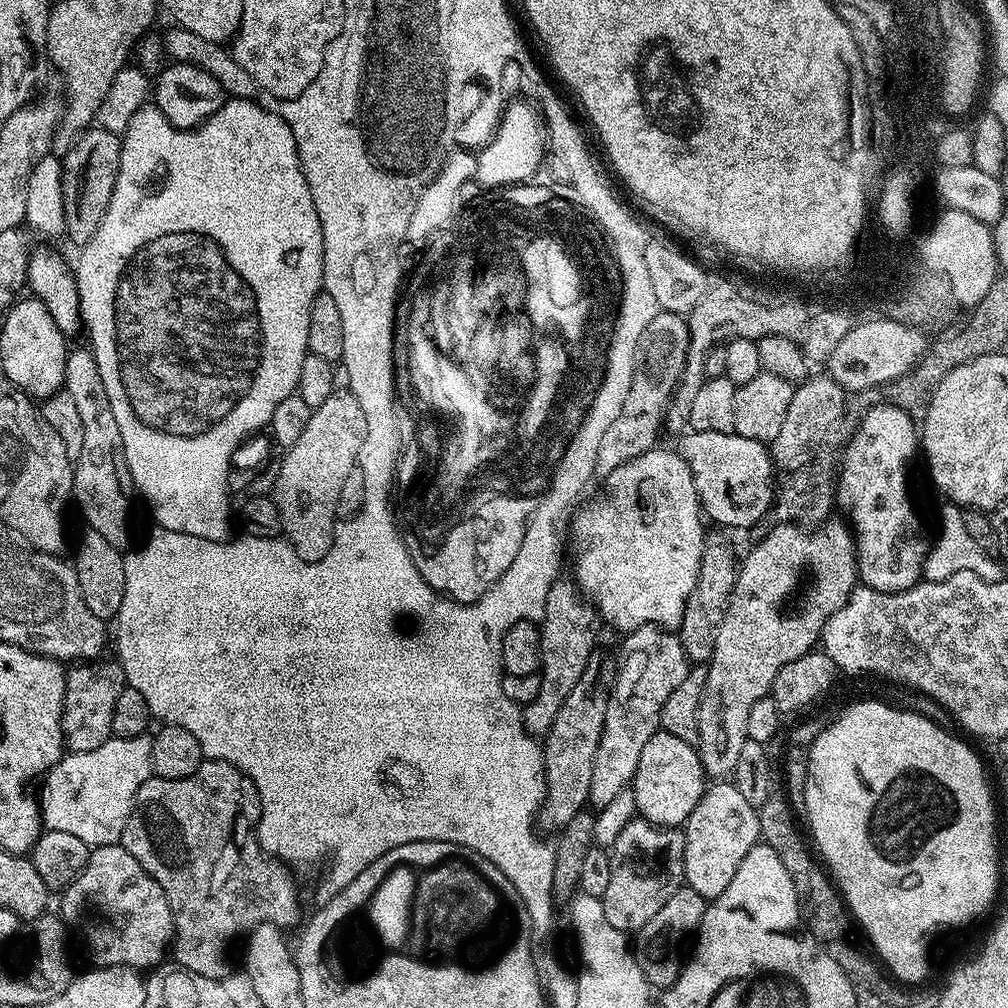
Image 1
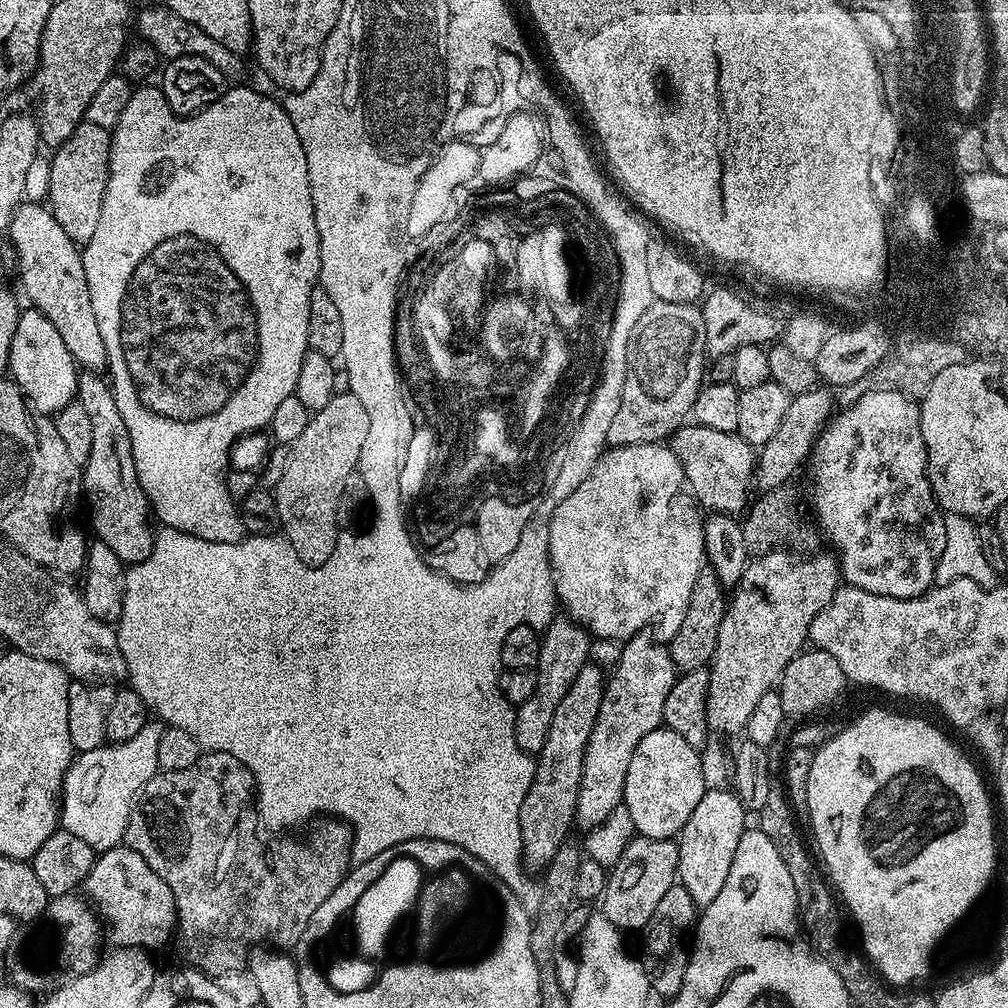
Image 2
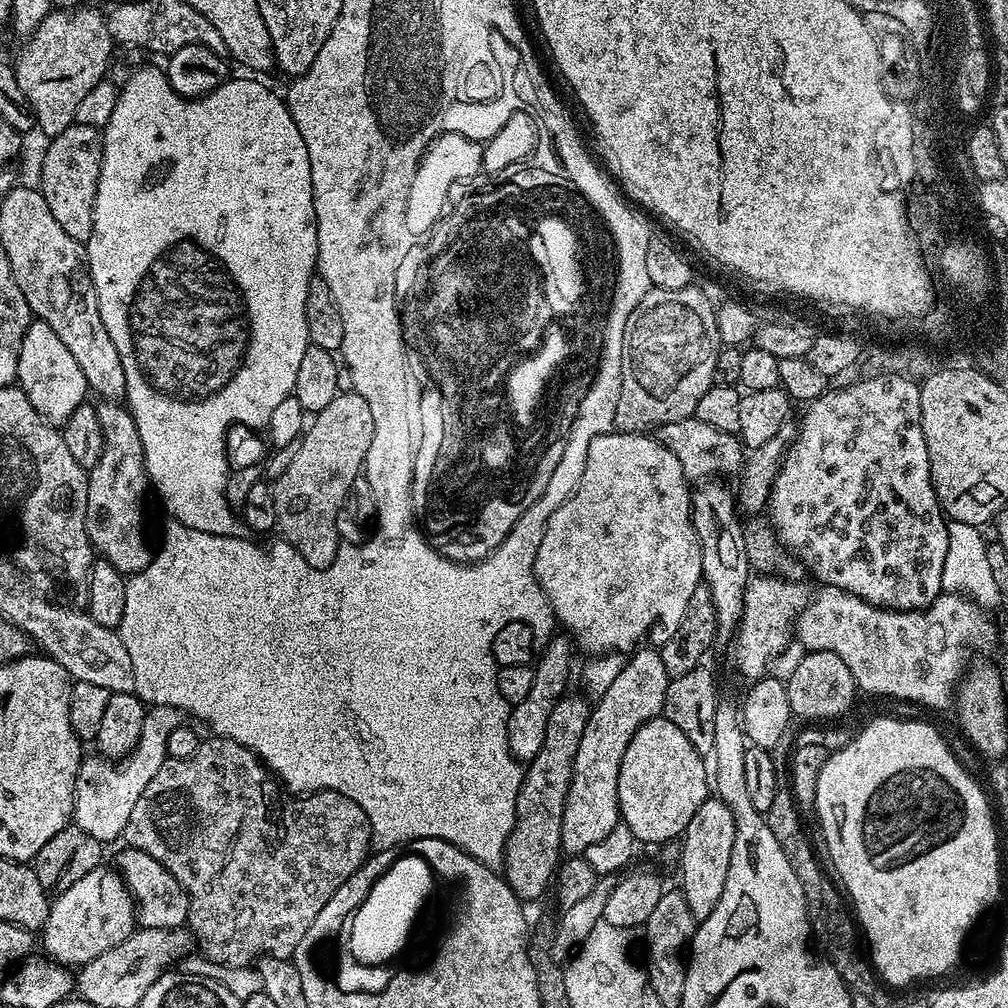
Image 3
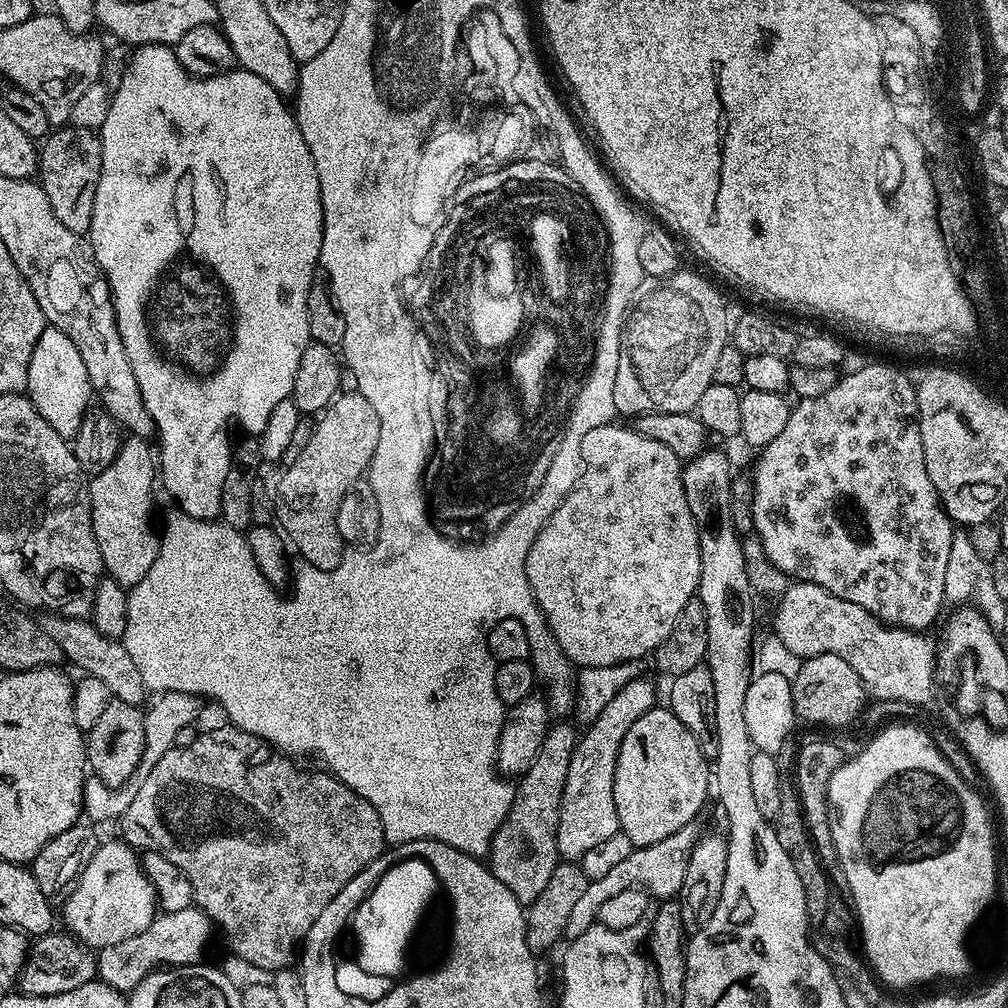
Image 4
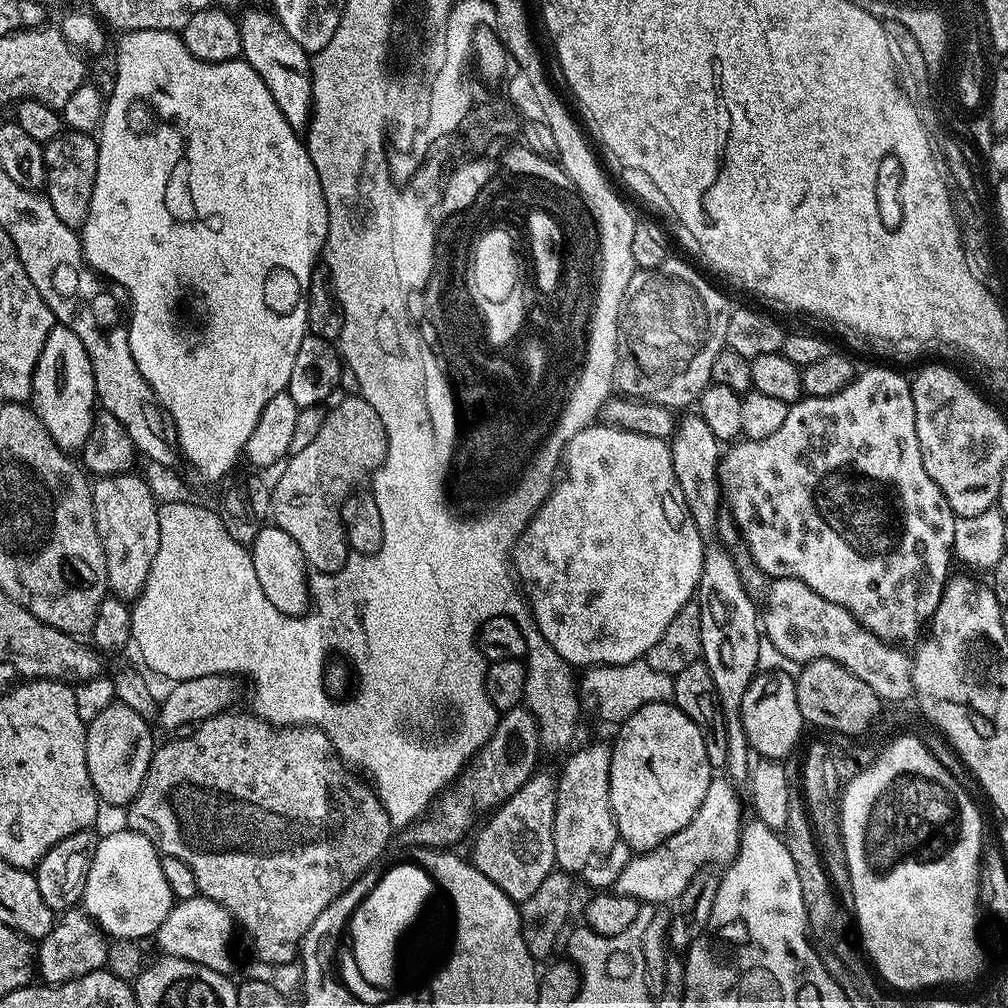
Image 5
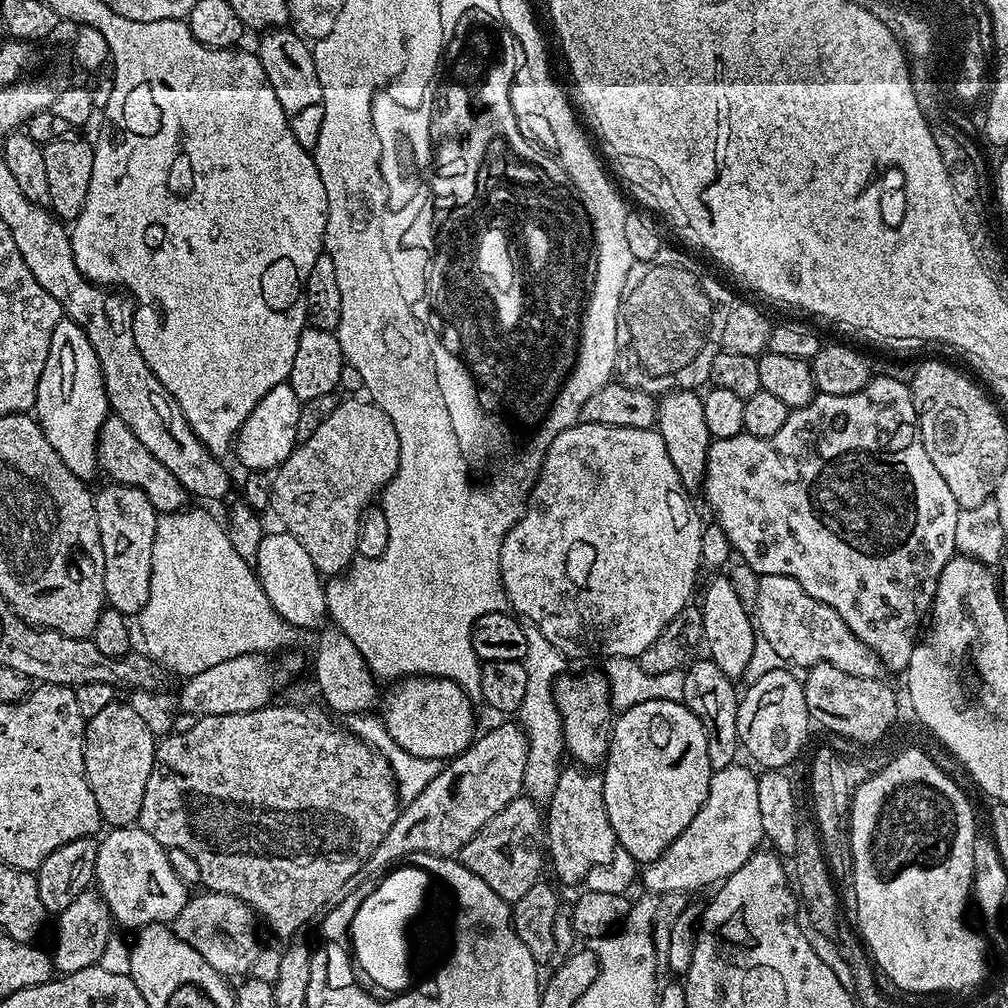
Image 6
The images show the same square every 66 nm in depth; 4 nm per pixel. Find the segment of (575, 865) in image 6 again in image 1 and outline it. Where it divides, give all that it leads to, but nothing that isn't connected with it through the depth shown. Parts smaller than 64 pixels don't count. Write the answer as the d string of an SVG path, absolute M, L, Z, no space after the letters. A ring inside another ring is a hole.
M647 624L627 633L618 656L620 661L610 702L606 706L606 722L602 726L598 752L594 754L594 770L590 770L588 804L596 810L631 785L638 770L638 758L642 758L642 749L656 732L661 731L662 702L670 698L670 693L681 684L682 678L686 678L690 667L679 635L659 624Z

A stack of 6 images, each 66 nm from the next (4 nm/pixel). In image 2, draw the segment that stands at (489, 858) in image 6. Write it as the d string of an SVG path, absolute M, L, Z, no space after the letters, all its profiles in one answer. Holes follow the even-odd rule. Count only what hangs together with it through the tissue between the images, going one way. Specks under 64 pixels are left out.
M591 662L584 664L582 670L578 670L578 678L574 678L574 686L566 690L566 698L562 698L562 702L558 702L558 710L554 710L554 718L546 734L546 746L542 746L535 757L536 780L530 786L520 811L524 862L529 869L547 869L554 854L558 854L558 846L562 846L569 835L568 827L573 827L578 790L582 786L584 751L586 742L590 742L590 730L594 730L594 722L598 718L605 683L603 669Z

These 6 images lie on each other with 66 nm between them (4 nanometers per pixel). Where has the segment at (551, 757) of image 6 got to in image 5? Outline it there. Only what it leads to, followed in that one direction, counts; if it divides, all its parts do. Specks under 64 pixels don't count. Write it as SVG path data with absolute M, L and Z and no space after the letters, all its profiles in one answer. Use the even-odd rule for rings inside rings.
M529 605L525 608L504 608L504 612L501 612L499 616L510 617L525 633L528 650L524 659L527 670L524 704L534 713L538 722L541 745L547 751L550 749L558 752L571 744L578 714L580 708L582 709L575 690L576 678L575 675L572 676L573 667L554 650L554 646L546 642L546 638L543 638Z

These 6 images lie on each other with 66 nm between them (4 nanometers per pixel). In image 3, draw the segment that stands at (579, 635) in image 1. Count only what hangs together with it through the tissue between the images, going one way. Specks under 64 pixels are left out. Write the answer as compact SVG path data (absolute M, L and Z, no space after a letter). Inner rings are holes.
M553 635L535 661L536 673L534 674L534 686L530 686L530 694L522 698L522 702L511 705L508 713L508 745L513 756L521 762L531 762L538 754L538 750L542 750L550 710L554 710L560 697L569 691L568 675L572 672L572 652L574 653L574 644L567 635Z

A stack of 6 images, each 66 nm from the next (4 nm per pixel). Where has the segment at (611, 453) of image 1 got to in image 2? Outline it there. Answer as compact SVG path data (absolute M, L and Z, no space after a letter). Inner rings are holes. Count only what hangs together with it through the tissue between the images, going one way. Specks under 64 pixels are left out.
M653 299L628 340L626 382L618 414L610 422L608 444L621 448L667 441L691 417L694 398L698 398L705 383L706 353L700 308L695 303Z

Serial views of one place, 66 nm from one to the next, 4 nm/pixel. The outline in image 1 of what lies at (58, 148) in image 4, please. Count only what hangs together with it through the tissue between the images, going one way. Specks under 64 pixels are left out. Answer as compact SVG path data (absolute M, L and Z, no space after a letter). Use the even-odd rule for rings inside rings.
M99 126L87 128L74 142L64 157L64 232L82 246L94 238L106 206L110 206L110 194L114 194L114 182L118 178L121 137Z

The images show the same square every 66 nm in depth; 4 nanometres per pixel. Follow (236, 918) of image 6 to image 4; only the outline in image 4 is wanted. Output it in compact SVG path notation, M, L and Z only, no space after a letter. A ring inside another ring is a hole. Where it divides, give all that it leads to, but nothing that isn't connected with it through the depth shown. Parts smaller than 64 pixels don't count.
M193 906L186 910L164 912L134 938L106 946L98 952L98 976L104 983L119 992L128 994L161 966L198 964L205 959L204 951L212 940L214 925L207 914Z

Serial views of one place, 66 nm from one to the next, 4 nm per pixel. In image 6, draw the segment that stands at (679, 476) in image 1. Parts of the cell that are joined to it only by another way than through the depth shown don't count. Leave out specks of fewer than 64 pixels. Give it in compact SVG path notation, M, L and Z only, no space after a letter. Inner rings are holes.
M577 422L572 428L562 430L556 435L554 442L550 442L548 451L544 454L536 485L532 487L526 501L523 516L508 531L502 542L500 583L504 585L511 611L536 626L565 658L588 656L591 652L596 656L604 656L603 658L638 658L642 650L646 650L646 646L650 646L650 642L654 642L654 638L658 638L658 634L666 630L666 622L670 622L670 618L674 618L674 614L678 614L678 610L682 610L693 599L696 571L700 568L700 555L704 552L704 528L700 525L700 516L696 513L692 500L693 497L678 478L678 470L674 470L674 462L670 462L670 454L666 454L666 442L662 442L656 428L619 428Z

